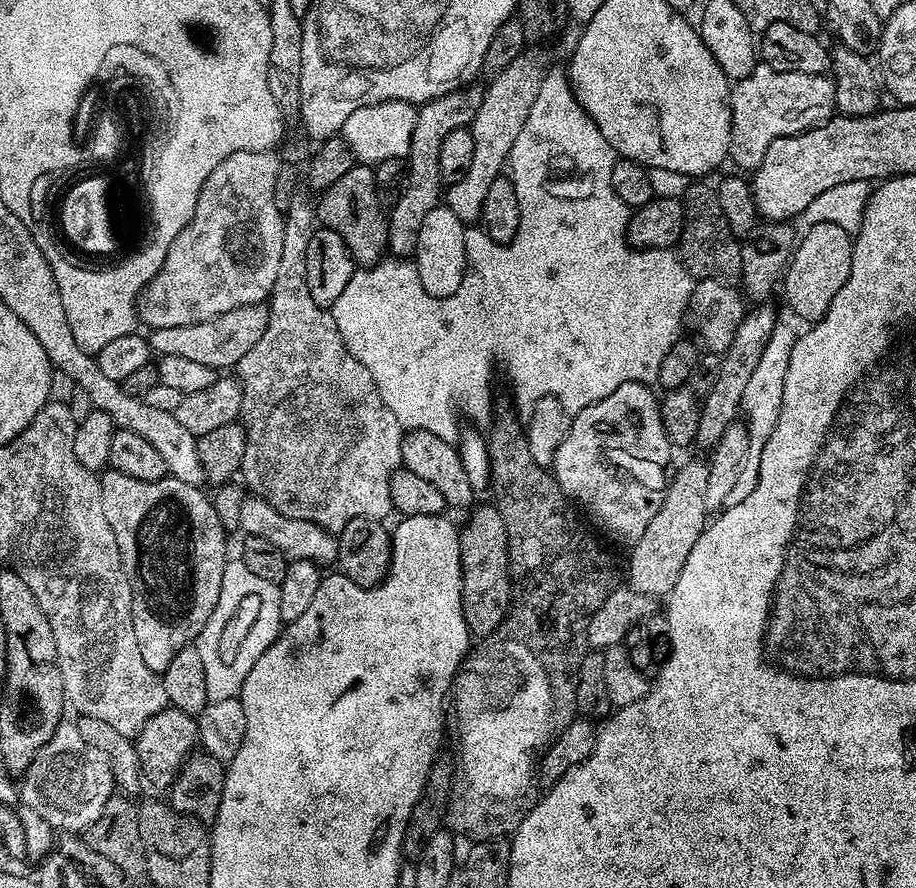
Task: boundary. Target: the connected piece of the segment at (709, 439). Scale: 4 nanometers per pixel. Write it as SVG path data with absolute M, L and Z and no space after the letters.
M756 306L753 310L745 311L744 321L738 326L738 334L734 334L734 342L730 342L728 349L720 356L718 379L714 382L710 394L702 397L700 405L700 421L696 444L711 450L726 434L726 426L737 423L741 415L742 394L746 394L746 385L754 374L754 366L758 366L758 358L762 358L762 350L766 350L766 342L778 323L776 312L768 306Z

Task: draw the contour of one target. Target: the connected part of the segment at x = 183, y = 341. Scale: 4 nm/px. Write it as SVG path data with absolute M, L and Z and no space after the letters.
M267 303L238 306L206 322L198 322L190 326L166 326L151 329L151 351L157 357L191 358L194 362L202 362L202 366L210 366L217 370L232 370L239 365L242 358L246 358L247 352L257 344L258 338L266 334L267 321Z

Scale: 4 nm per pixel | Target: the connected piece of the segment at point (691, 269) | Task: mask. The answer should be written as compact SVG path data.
M692 182L684 193L684 229L680 235L678 255L686 270L696 280L713 280L733 286L740 284L742 274L741 241L730 230L726 214L718 202L715 187L708 182Z

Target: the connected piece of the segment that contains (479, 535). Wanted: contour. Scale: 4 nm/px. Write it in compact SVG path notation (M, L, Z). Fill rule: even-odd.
M494 506L478 508L471 513L473 516L460 528L462 608L468 630L473 637L487 638L499 630L504 615L510 610L512 577L508 570L506 522L502 522L502 514Z

